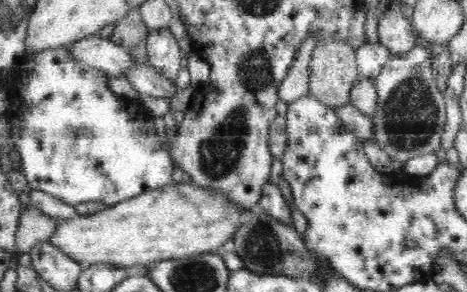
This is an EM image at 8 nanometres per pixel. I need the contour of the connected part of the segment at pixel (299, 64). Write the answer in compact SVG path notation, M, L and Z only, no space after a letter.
M320 32L308 34L296 55L294 65L289 69L286 79L280 83L278 95L286 104L297 102L300 97L311 95L309 90L310 59L321 37Z

